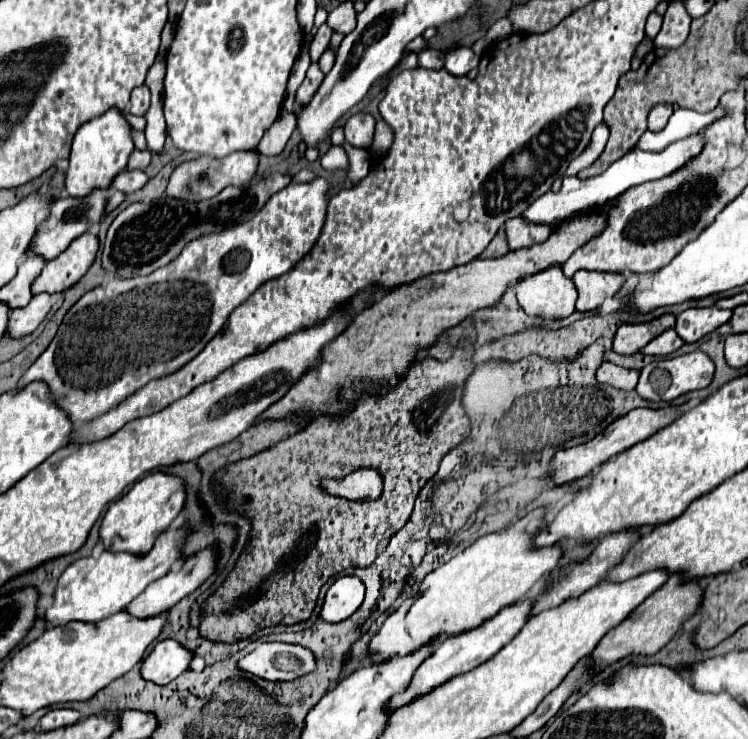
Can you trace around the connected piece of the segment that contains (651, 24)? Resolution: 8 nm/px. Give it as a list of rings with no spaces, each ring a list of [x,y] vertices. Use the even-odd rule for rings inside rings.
[[[652,12],[652,14],[648,16],[648,22],[646,22],[646,34],[648,34],[650,38],[654,38],[654,36],[658,34],[660,26],[662,26],[662,16],[660,16],[658,12]]]

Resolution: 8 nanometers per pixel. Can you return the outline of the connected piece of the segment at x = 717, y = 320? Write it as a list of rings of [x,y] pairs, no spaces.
[[[716,306],[708,308],[688,308],[676,318],[674,330],[684,342],[696,342],[704,334],[714,332],[718,326],[728,322],[732,316],[732,310],[722,310]]]

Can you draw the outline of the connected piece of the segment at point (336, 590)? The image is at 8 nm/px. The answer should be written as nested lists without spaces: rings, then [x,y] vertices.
[[[356,576],[338,578],[326,592],[320,618],[326,622],[342,622],[352,616],[364,600],[364,584]]]

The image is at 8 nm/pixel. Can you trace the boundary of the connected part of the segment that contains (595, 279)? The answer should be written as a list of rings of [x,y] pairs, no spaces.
[[[578,270],[572,278],[578,288],[576,310],[582,310],[582,312],[600,308],[602,302],[614,296],[624,284],[624,274],[618,274],[618,272],[608,274],[608,272]]]

